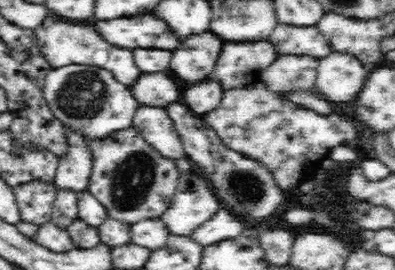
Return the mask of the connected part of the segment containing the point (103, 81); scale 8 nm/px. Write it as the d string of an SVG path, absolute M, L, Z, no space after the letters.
M92 65L53 68L44 81L43 93L54 116L66 125L82 129L90 140L131 127L135 114L142 107L129 85L117 81L111 70Z

